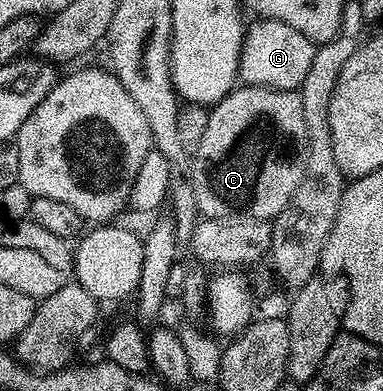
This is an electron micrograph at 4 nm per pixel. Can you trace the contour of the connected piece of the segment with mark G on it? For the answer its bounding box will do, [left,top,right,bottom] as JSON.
[239,18,316,90]

